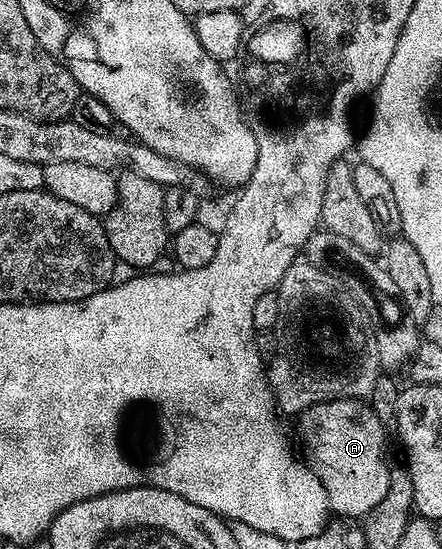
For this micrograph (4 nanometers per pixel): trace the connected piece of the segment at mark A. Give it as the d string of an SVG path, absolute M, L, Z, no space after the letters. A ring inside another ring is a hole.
M335 398L301 410L296 430L300 433L303 461L318 476L328 493L328 505L337 515L360 520L386 496L389 467L384 466L386 427L374 416L371 405L359 398Z

